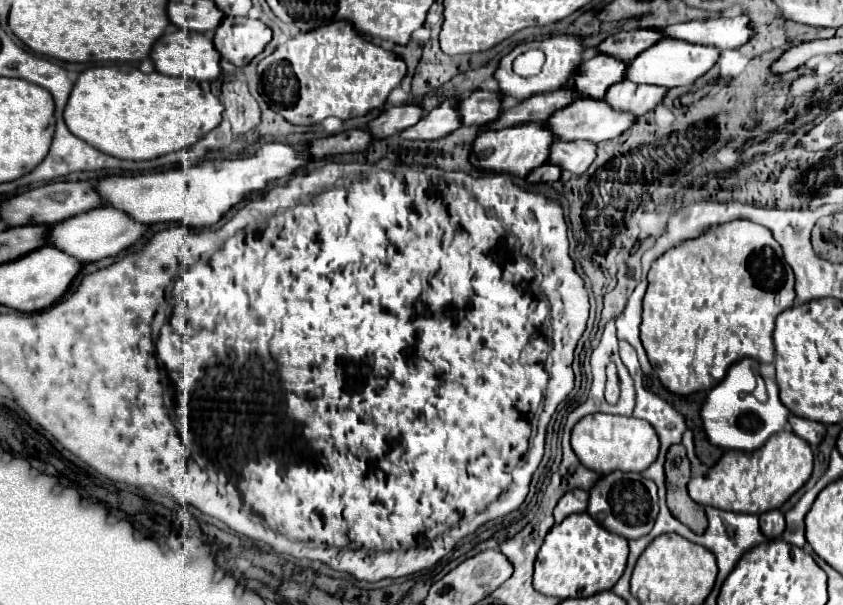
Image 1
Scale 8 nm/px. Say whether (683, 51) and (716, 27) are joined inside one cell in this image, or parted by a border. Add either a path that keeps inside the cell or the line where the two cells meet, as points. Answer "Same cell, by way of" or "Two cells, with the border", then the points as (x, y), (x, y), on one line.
Two cells, with the border (665, 37), (671, 39), (680, 39), (694, 44), (715, 46), (716, 48), (719, 48), (721, 51)

